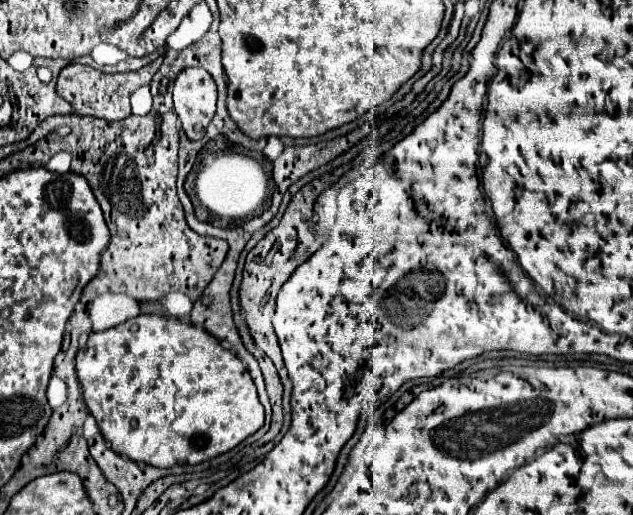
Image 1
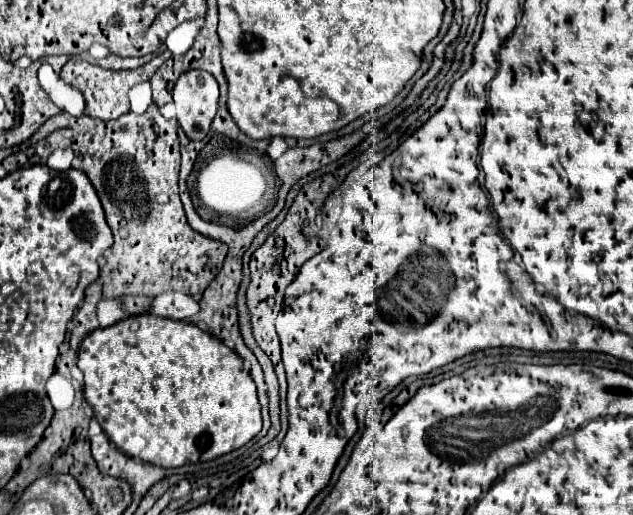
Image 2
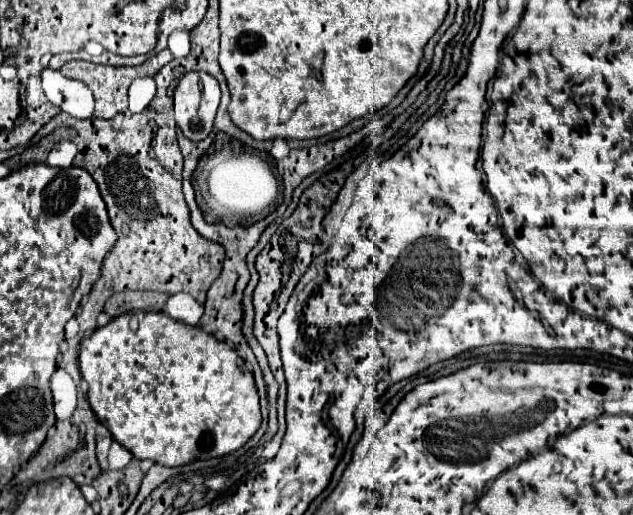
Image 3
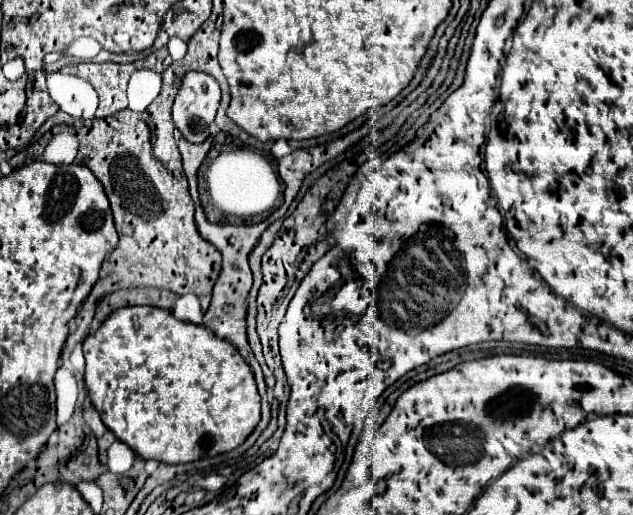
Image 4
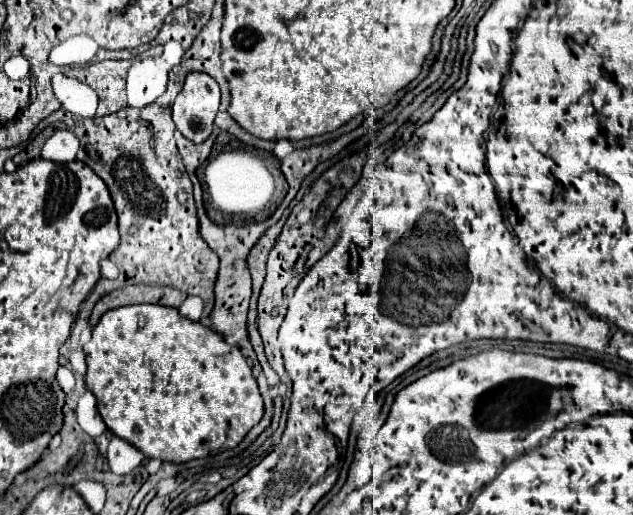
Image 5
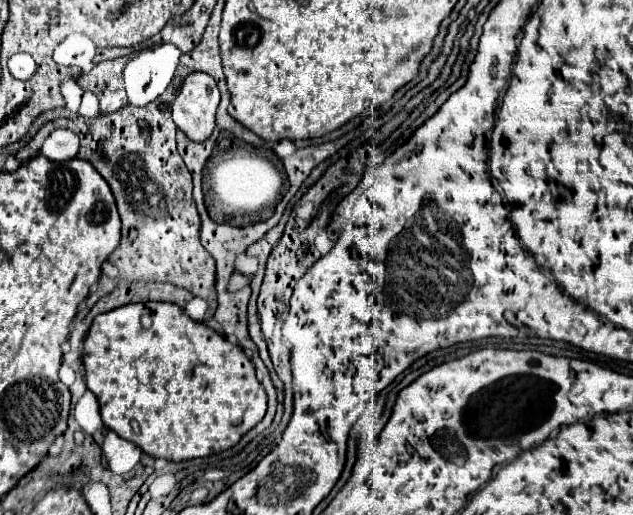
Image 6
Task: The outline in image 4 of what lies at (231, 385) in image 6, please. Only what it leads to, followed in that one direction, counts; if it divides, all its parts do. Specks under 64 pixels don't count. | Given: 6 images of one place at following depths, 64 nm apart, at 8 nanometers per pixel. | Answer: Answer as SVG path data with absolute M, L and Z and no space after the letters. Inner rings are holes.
M154 306L118 308L100 324L100 328L96 332L92 332L82 342L82 350L84 350L84 358L86 358L86 388L90 392L94 408L98 410L102 422L114 432L114 436L118 440L122 440L124 444L130 444L130 448L136 450L136 454L144 460L154 458L164 464L184 464L184 462L194 462L194 460L206 458L206 456L218 456L218 454L230 452L236 446L240 446L246 440L246 436L256 428L256 424L260 422L260 394L256 390L254 374L248 368L248 364L244 362L244 358L236 352L236 348L232 344L228 344L226 340L218 338L212 330L204 328L202 324L198 326L198 324L188 324L188 322L176 320L170 310L154 308Z

